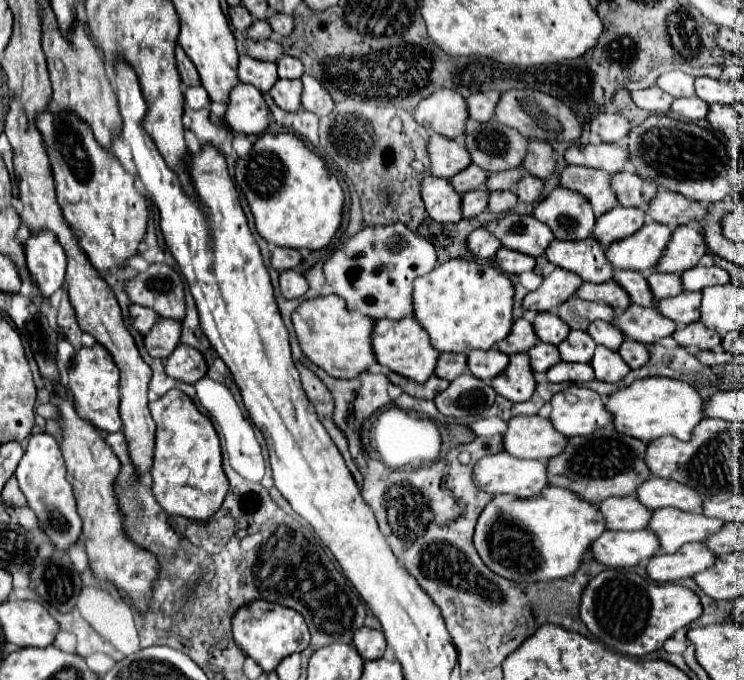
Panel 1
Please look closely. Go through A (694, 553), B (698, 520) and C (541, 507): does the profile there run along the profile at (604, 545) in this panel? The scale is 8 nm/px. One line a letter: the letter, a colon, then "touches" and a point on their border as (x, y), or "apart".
A: touches (651, 557)
B: touches (655, 537)
C: touches (595, 540)

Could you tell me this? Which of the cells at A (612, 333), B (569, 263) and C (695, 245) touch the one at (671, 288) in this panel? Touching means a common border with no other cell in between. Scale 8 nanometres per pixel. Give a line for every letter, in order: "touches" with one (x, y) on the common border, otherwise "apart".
A: apart
B: apart
C: touches (668, 272)

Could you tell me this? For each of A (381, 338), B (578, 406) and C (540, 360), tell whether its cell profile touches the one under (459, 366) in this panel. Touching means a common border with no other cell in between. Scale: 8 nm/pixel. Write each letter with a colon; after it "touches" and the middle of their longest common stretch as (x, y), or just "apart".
A: touches (436, 363)
B: apart
C: apart

